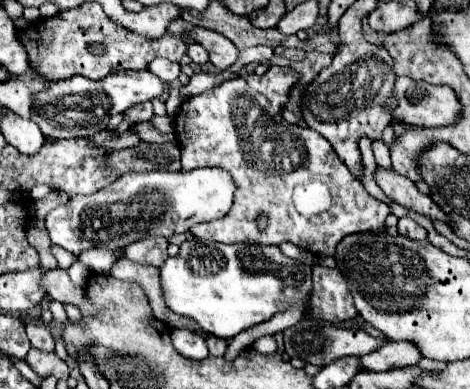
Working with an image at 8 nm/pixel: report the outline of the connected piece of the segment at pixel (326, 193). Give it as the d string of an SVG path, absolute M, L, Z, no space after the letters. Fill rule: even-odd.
M272 66L262 76L250 74L244 78L232 78L182 102L182 108L174 118L174 130L182 152L182 170L188 172L198 168L222 168L228 170L236 182L232 210L216 222L202 222L192 226L190 234L194 238L216 240L224 244L256 242L262 246L280 246L282 242L292 242L314 256L334 256L336 246L344 236L376 230L390 214L390 208L384 202L364 192L364 186L350 174L322 134L312 128L290 124L282 118L282 106L286 104L288 88L294 82L296 74L292 70ZM258 216L266 216L268 220L264 230L260 230L256 224Z

